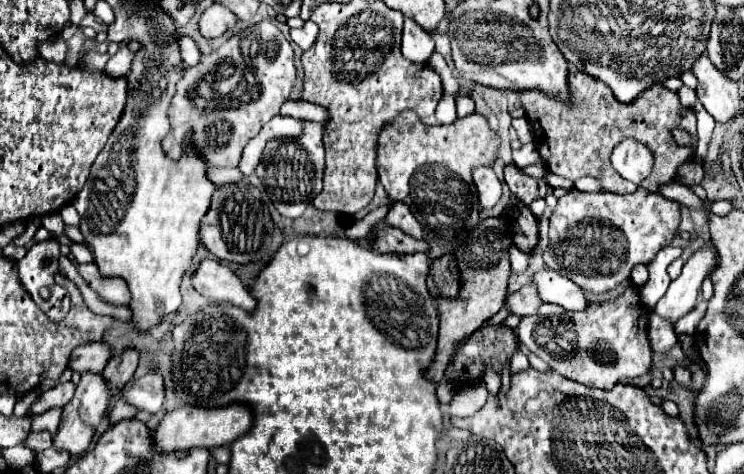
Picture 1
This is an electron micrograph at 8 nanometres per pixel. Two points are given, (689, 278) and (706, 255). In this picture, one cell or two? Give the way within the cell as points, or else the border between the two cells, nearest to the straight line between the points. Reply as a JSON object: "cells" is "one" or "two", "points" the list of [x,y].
{"cells":"one","points":[[696,267]]}

